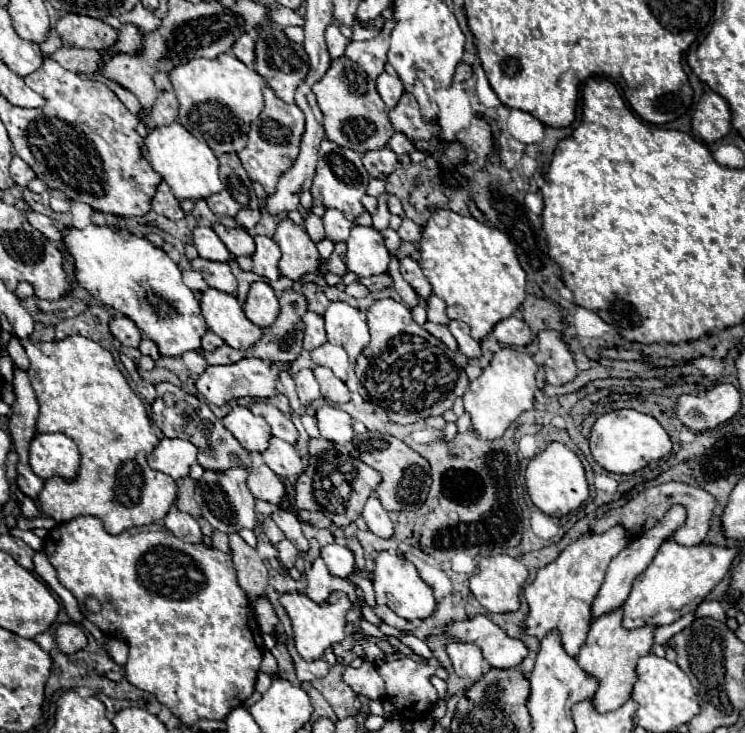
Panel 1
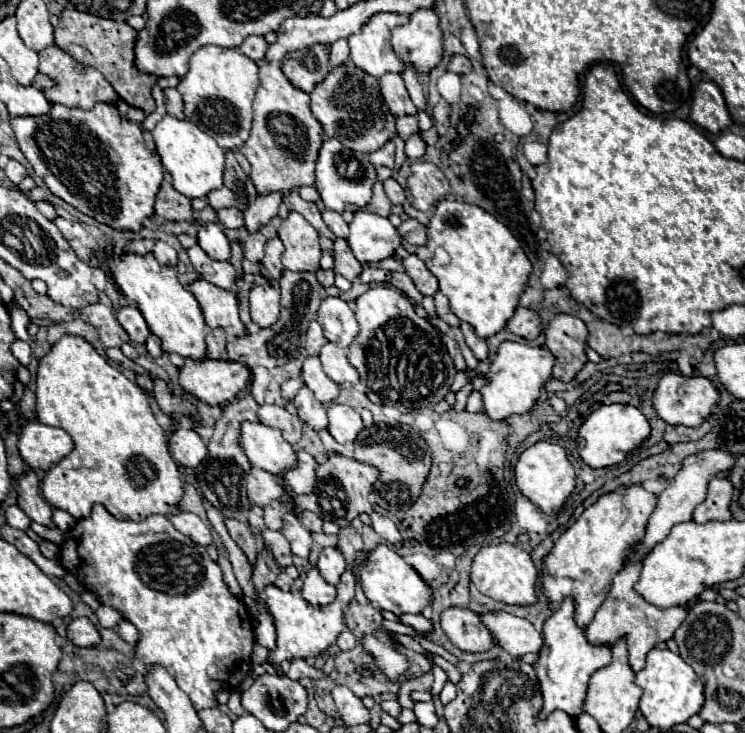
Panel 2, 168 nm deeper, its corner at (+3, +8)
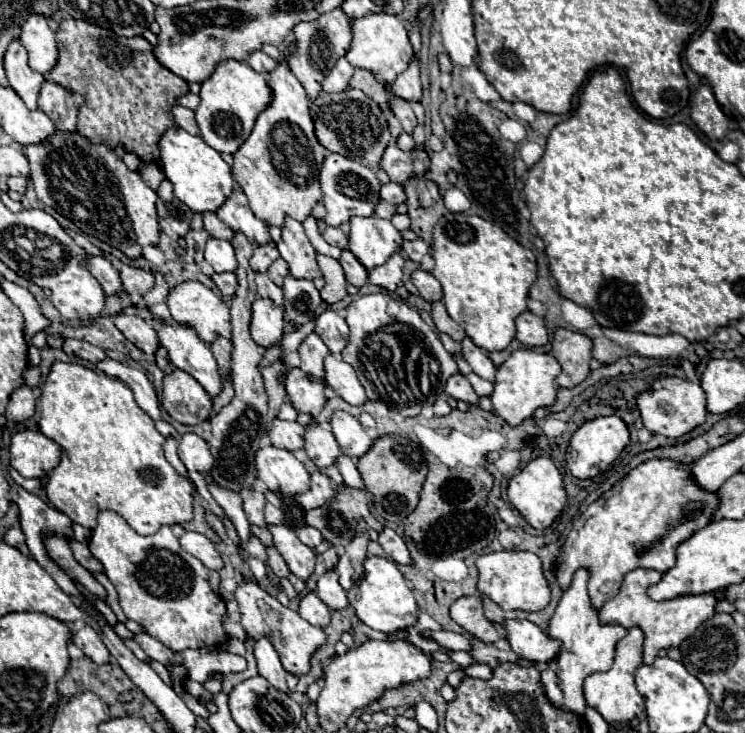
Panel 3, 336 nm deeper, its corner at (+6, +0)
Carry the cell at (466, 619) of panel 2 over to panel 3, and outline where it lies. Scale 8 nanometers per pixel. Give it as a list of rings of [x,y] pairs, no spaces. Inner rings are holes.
[[[461,597],[451,605],[451,619],[461,625],[469,635],[477,637],[483,643],[493,643],[499,639],[495,623],[483,617],[479,597]]]

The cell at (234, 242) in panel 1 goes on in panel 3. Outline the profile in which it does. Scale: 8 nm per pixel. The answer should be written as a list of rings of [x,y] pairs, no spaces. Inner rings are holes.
[[[267,243],[267,245],[259,245],[251,259],[249,259],[249,265],[253,271],[259,271],[259,273],[265,273],[267,267],[271,265],[271,261],[275,261],[279,257],[279,251],[275,247],[275,243]]]

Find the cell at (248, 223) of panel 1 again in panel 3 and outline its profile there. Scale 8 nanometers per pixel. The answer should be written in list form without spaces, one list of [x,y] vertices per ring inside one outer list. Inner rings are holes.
[[[205,213],[203,215],[203,227],[209,231],[211,237],[217,237],[217,239],[231,241],[231,237],[235,235],[233,229],[229,225],[225,225],[221,219],[217,219],[215,213]]]

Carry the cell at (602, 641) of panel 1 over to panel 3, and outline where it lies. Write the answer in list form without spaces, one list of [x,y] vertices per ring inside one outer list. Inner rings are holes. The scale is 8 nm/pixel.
[[[633,569],[623,577],[619,593],[607,601],[599,611],[599,621],[605,625],[621,625],[625,629],[639,627],[645,635],[643,639],[643,663],[651,665],[657,657],[659,649],[679,647],[683,639],[687,639],[707,617],[715,615],[715,601],[717,597],[713,593],[705,595],[687,595],[687,597],[675,597],[671,601],[653,601],[647,597],[647,585],[653,585],[659,581],[661,573],[653,569]]]

